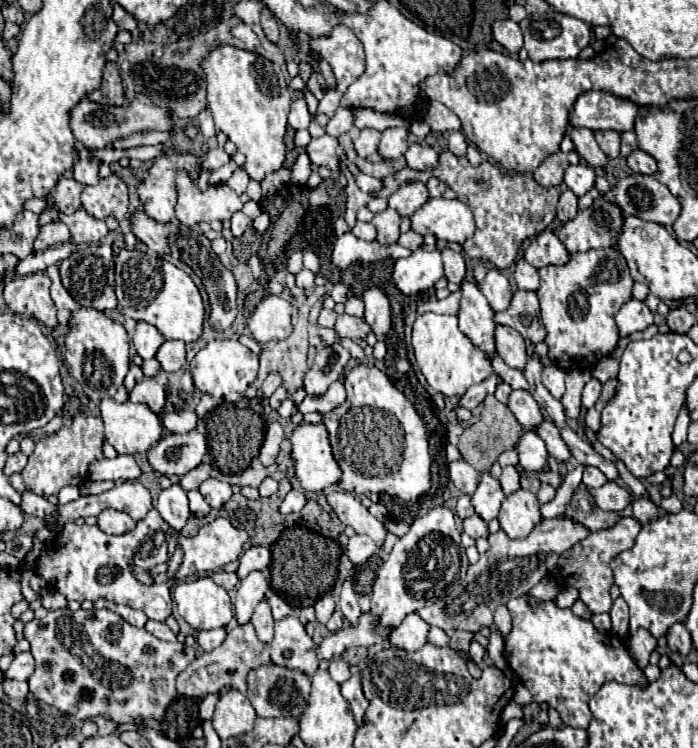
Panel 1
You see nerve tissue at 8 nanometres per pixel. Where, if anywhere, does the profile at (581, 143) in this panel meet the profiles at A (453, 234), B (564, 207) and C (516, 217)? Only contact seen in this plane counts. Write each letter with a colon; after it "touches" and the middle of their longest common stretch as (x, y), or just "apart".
A: apart
B: apart
C: apart

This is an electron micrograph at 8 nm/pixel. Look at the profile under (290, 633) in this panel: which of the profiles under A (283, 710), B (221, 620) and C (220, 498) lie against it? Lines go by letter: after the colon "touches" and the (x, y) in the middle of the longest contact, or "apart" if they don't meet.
A: touches (291, 669)
B: apart
C: apart

